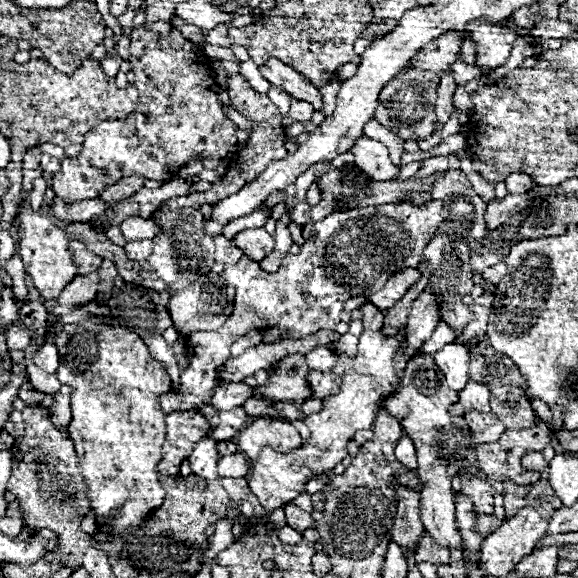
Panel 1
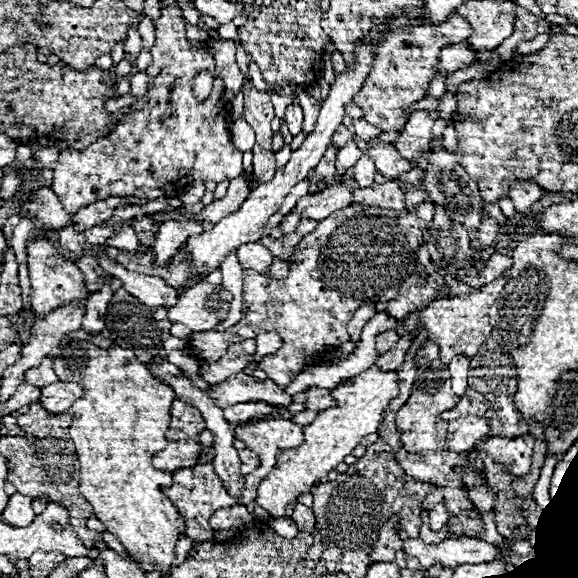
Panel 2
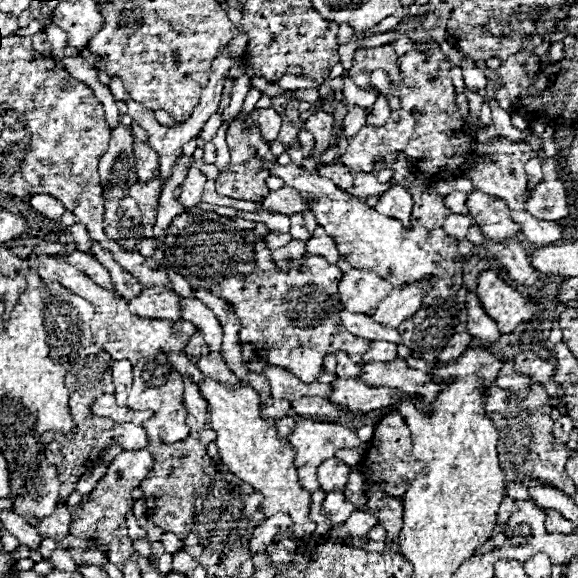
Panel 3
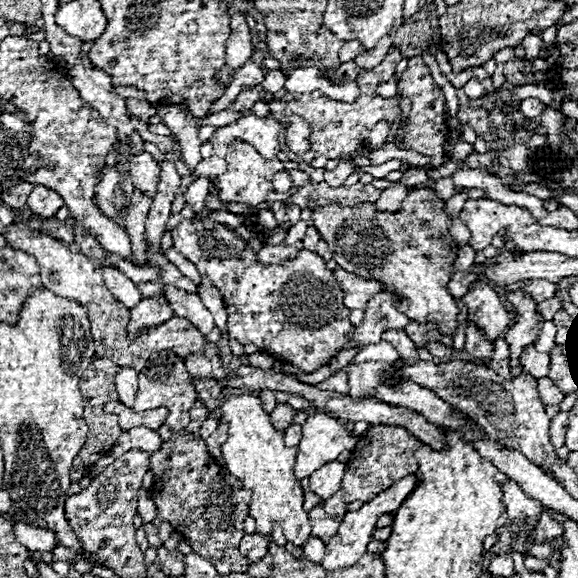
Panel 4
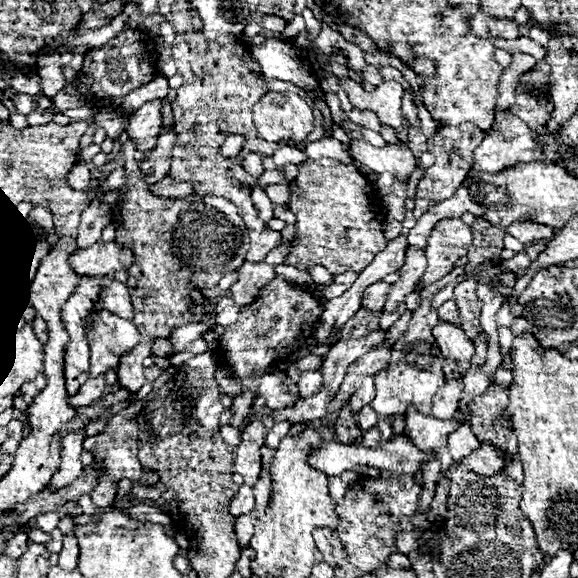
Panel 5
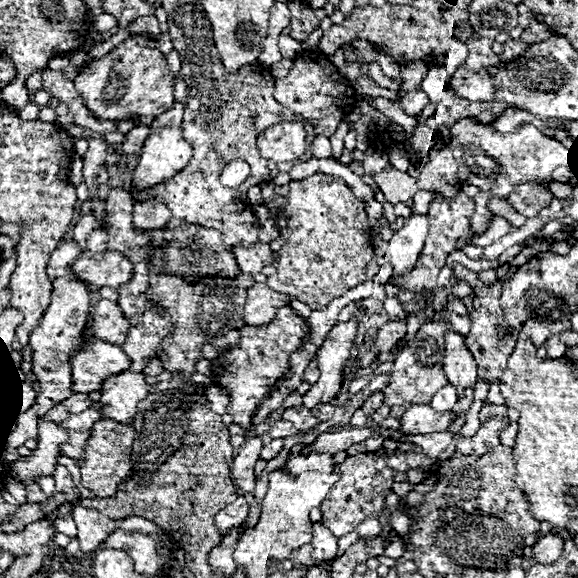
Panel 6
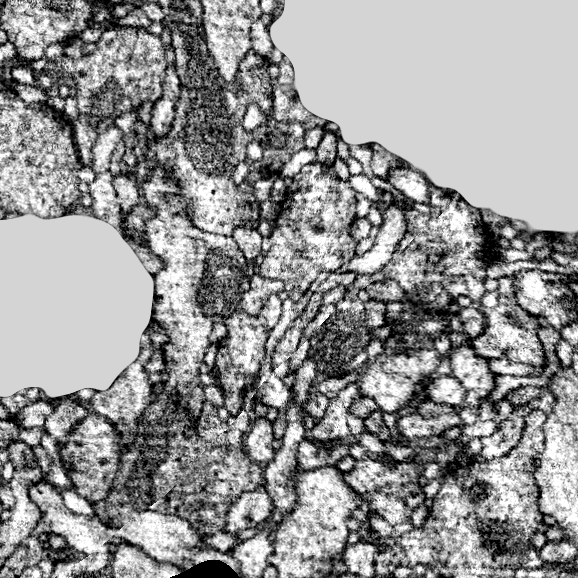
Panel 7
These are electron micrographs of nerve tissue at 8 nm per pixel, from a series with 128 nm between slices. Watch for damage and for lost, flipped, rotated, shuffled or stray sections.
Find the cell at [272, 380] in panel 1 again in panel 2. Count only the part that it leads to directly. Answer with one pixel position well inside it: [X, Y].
[244, 388]

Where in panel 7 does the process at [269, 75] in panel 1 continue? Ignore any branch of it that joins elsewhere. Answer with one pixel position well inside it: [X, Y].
[312, 232]

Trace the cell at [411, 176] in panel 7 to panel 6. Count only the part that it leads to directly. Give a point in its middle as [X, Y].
[400, 189]

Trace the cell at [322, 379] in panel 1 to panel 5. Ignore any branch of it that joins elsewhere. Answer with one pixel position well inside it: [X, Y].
[274, 437]

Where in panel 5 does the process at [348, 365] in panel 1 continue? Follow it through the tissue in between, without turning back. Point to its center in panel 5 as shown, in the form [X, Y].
[284, 546]

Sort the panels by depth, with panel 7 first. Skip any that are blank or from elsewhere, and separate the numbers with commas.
7, 6, 5, 4, 3, 2, 1

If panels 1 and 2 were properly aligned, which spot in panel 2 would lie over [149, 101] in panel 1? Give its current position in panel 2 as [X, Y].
[164, 106]

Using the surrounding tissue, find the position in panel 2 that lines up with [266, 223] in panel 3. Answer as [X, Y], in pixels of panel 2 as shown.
[307, 233]

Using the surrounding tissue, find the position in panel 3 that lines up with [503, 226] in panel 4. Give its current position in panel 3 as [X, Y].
[504, 213]

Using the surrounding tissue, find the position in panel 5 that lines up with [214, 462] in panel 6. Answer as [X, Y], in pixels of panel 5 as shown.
[214, 452]

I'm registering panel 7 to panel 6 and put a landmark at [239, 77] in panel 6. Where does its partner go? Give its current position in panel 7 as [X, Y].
[232, 73]

